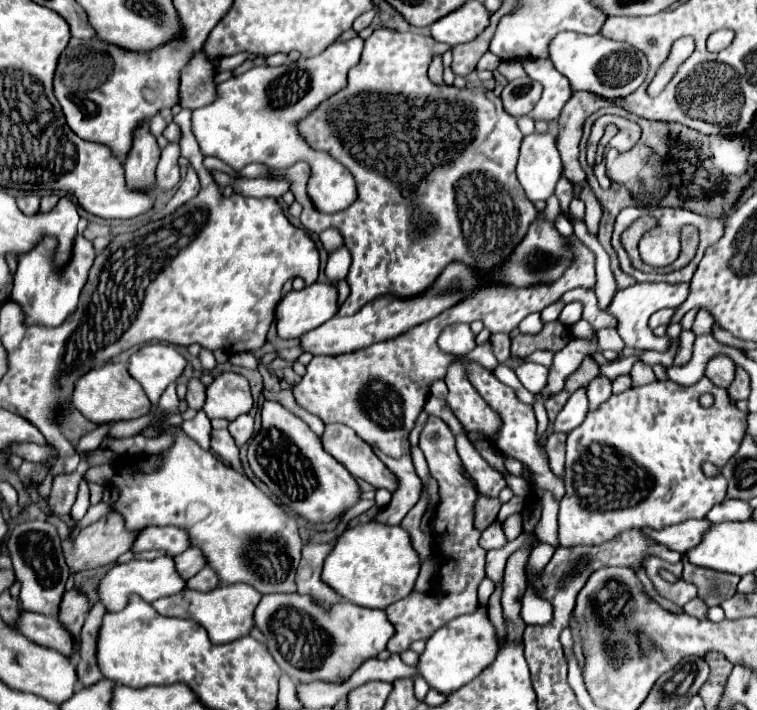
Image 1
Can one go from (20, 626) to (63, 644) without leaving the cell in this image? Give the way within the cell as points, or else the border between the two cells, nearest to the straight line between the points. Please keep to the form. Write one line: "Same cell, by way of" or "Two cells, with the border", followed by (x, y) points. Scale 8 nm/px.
Same cell, by way of (41, 636)

